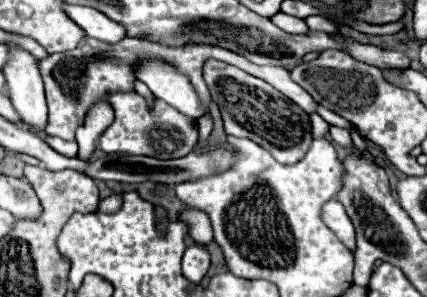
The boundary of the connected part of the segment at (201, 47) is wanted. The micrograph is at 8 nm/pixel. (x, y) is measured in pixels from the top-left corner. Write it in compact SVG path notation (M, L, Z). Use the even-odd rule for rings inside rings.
M136 36L136 38L124 38L118 44L108 44L108 42L100 42L94 38L84 38L78 48L70 50L70 52L60 52L60 54L50 54L48 58L44 58L40 62L40 72L44 78L44 88L46 88L46 100L48 100L48 126L46 126L46 134L48 136L58 136L64 140L72 140L76 134L76 128L82 124L82 120L86 118L86 114L90 112L90 108L104 100L110 104L108 96L114 92L132 92L134 90L134 82L136 82L136 74L134 68L142 58L160 58L164 62L170 62L172 66L180 68L180 72L184 72L184 76L188 76L192 80L192 86L196 88L196 94L200 96L200 102L204 104L204 114L210 112L211 94L204 82L202 76L202 64L208 58L216 58L222 62L236 66L252 76L258 76L262 80L266 80L268 84L272 84L276 90L280 90L282 94L286 94L292 102L296 102L302 110L306 112L316 112L318 110L318 102L312 100L312 96L308 92L304 92L288 74L286 68L276 68L276 66L256 66L248 60L244 60L244 56L236 54L236 52L228 52L224 48L216 48L212 44L186 44L180 48L168 48L166 44L154 42L146 36Z

